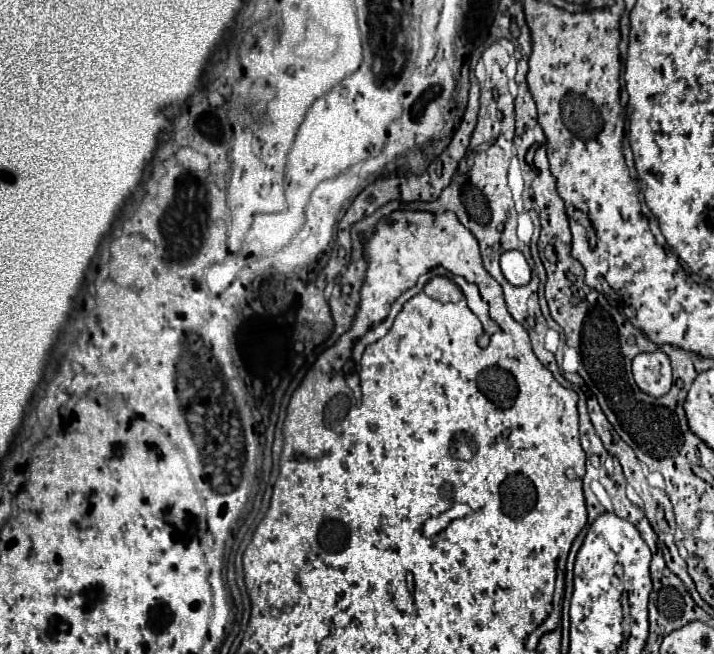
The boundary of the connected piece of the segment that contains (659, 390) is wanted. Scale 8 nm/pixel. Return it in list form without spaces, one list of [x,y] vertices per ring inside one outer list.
[[[660,349],[652,353],[640,353],[632,363],[636,385],[644,393],[650,393],[652,397],[662,397],[670,391],[672,373],[666,353],[662,353]]]

